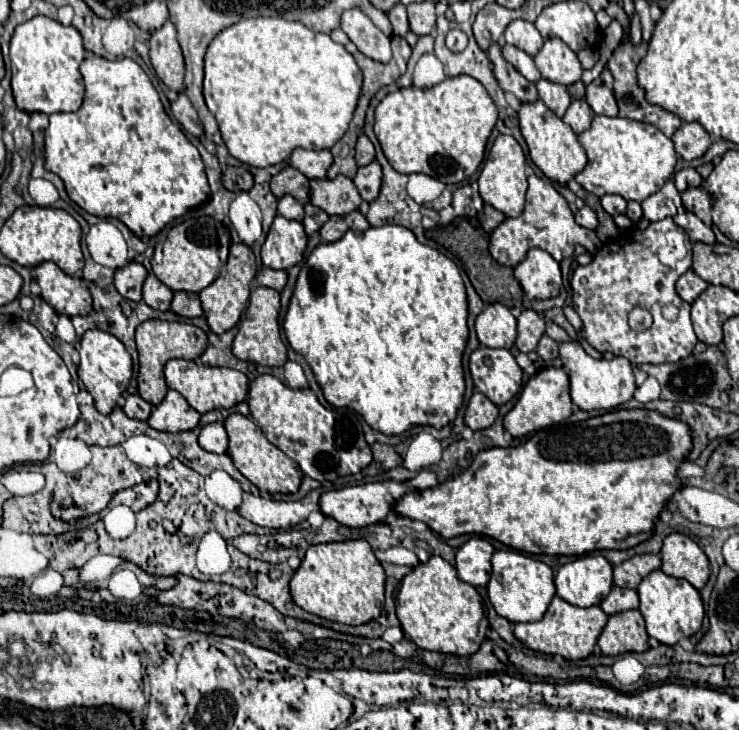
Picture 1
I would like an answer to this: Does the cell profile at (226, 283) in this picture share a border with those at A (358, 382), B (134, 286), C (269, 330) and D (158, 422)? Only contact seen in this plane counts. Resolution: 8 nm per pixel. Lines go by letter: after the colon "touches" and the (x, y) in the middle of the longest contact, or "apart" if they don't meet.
A: apart
B: apart
C: touches (246, 305)
D: apart

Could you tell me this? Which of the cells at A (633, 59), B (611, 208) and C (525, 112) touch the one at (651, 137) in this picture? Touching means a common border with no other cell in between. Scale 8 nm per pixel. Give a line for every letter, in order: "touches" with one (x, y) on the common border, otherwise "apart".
A: touches (646, 123)
B: touches (615, 194)
C: touches (585, 154)

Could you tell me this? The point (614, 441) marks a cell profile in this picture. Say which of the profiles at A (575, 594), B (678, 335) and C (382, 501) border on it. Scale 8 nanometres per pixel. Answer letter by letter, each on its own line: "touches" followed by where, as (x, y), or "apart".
A: touches (585, 554)
B: apart
C: touches (399, 499)

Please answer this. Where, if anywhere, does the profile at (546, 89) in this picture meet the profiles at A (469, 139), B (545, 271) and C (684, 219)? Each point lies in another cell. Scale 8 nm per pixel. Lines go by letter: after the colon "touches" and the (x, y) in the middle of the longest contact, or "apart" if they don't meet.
A: apart
B: apart
C: apart

